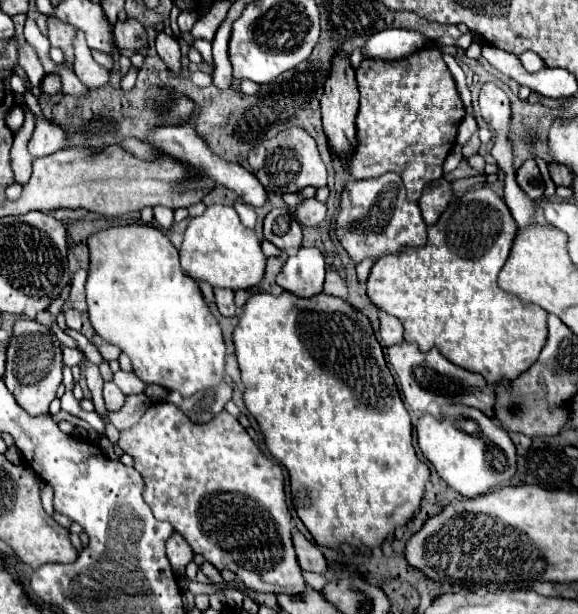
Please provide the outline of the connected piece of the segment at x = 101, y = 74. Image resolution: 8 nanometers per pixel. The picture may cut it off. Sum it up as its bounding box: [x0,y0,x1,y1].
[74,32,110,88]

